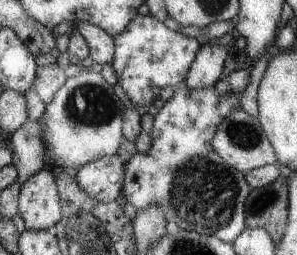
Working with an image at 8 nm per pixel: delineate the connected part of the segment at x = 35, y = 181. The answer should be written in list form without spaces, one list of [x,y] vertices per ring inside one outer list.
[[[43,169],[22,184],[18,212],[26,230],[44,231],[57,224],[62,217],[62,201],[51,171]]]

